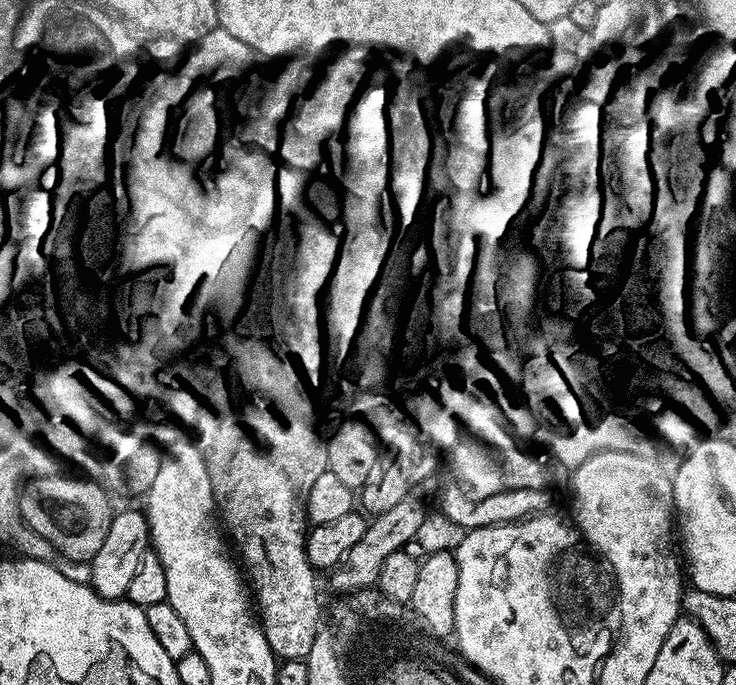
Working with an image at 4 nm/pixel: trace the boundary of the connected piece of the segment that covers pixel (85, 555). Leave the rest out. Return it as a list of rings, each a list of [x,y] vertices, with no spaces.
[[[62,475],[38,477],[24,484],[19,495],[21,518],[30,530],[40,534],[46,542],[50,542],[51,546],[56,547],[64,558],[88,562],[94,554],[98,554],[102,541],[106,539],[106,530],[110,530],[114,508],[108,505],[109,493],[99,483],[91,484],[88,480],[75,480],[72,476]]]

